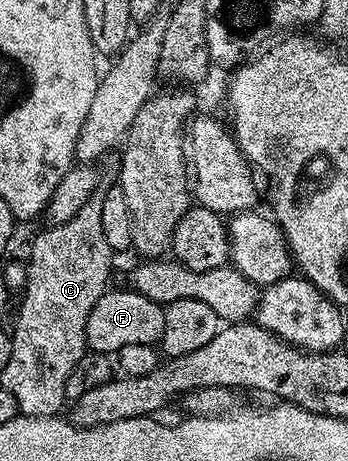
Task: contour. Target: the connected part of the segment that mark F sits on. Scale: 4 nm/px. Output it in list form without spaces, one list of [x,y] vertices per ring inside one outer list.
[[[112,288],[103,293],[101,299],[97,299],[93,311],[89,311],[89,319],[85,323],[85,335],[90,352],[115,355],[118,349],[127,349],[130,345],[153,344],[154,346],[161,341],[165,331],[164,306],[135,292],[134,288],[126,288]]]

